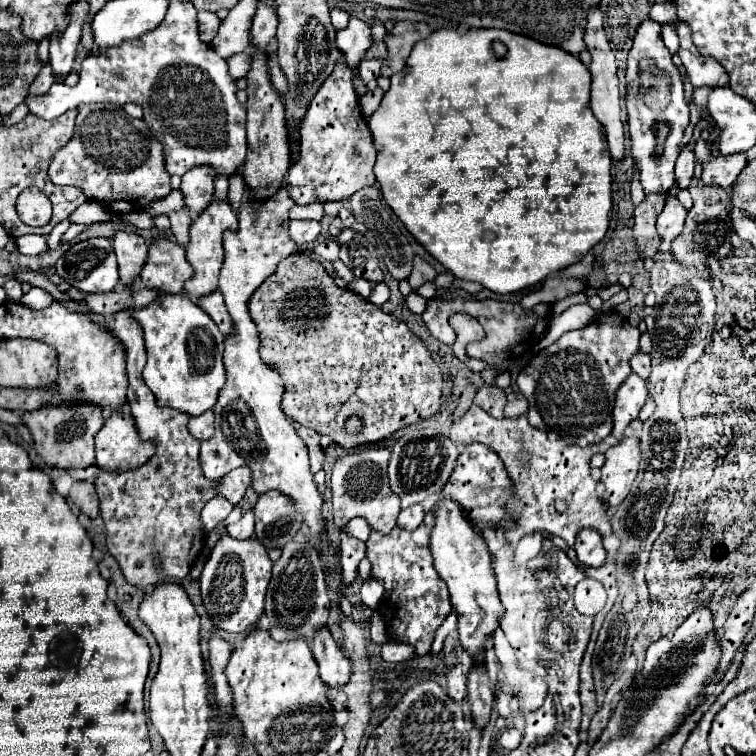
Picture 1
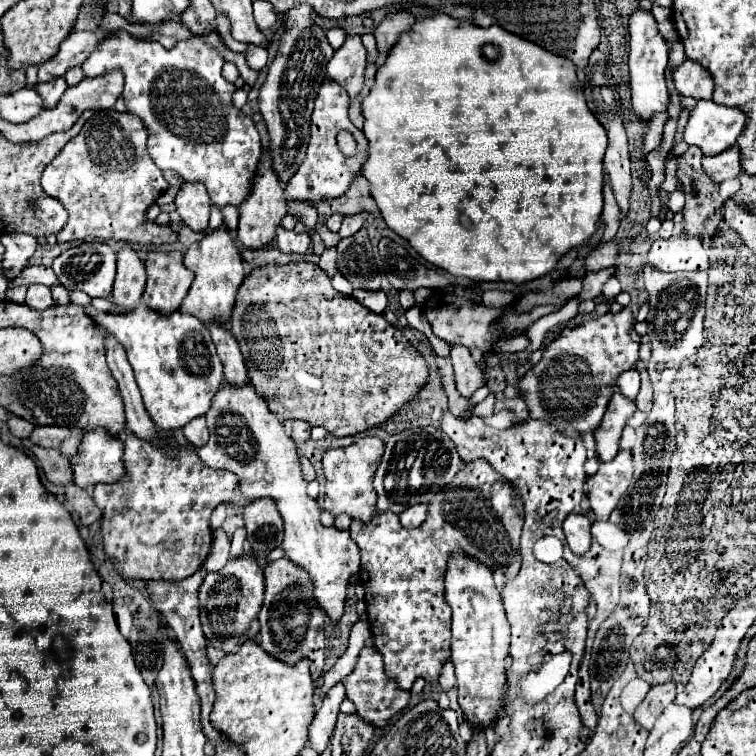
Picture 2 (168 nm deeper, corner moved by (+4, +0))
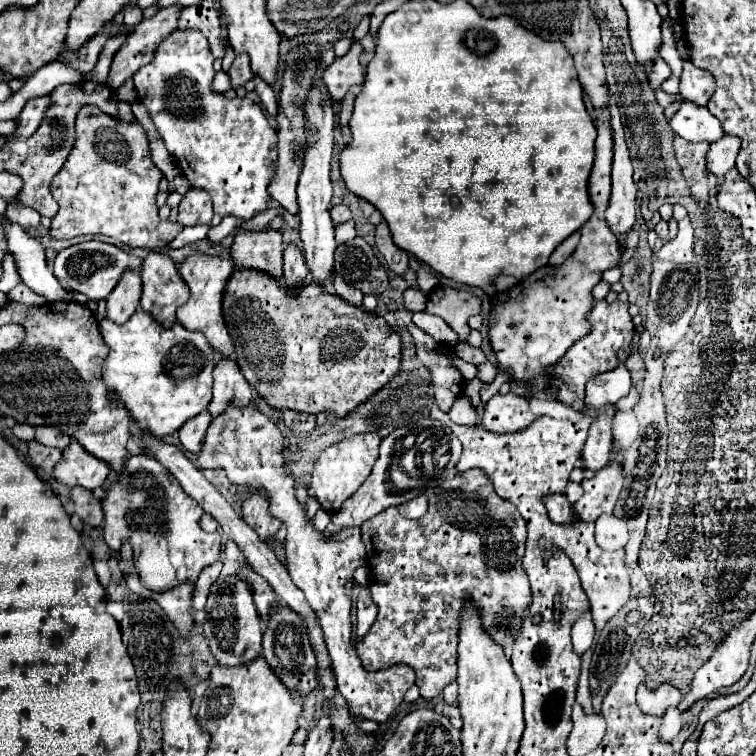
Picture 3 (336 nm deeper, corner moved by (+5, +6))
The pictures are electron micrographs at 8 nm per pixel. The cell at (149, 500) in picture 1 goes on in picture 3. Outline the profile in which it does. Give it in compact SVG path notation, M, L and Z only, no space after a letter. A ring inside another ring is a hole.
M130 456L124 472L112 482L112 486L106 492L106 498L102 502L104 508L104 542L112 548L118 550L122 540L128 540L134 548L134 566L140 574L140 580L146 588L154 590L154 592L166 592L172 590L180 584L194 584L198 580L198 574L202 572L202 568L214 564L220 560L220 552L222 552L222 540L220 534L208 534L200 528L200 518L204 514L204 510L200 508L200 504L194 502L194 498L190 498L182 486L172 478L172 476L162 476L158 474L158 460L152 456Z

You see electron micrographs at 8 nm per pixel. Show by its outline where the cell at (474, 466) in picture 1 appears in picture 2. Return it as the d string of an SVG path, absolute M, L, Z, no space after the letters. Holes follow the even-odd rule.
M473 460L465 464L463 470L457 472L453 482L437 492L433 502L429 504L427 520L413 530L401 526L397 514L381 512L371 522L351 522L351 538L357 542L361 550L361 570L359 582L365 588L365 604L367 604L367 620L371 626L371 634L375 640L377 652L381 652L385 662L385 674L393 678L399 688L411 690L415 678L423 676L427 682L437 680L443 662L449 656L449 640L451 640L451 608L443 600L443 574L445 562L451 552L467 552L479 562L503 570L505 578L513 578L519 572L521 556L519 556L519 536L523 528L523 498L501 474L493 472L487 460Z

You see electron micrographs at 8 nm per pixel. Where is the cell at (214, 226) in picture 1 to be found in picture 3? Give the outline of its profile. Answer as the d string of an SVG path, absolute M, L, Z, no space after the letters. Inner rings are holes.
M194 252L190 258L186 258L180 268L184 282L190 288L190 300L184 306L180 306L178 322L192 332L202 332L206 336L208 344L220 356L226 356L226 358L230 358L234 354L234 350L232 350L232 338L230 338L230 334L224 326L224 318L222 318L222 294L224 294L224 286L232 272L234 272L232 260L222 260L218 256L206 256L200 252Z

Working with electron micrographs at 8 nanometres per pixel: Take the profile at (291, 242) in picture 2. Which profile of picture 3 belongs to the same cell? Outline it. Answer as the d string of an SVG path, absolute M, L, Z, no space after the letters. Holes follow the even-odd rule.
M288 244L284 248L284 284L288 286L288 292L294 294L294 290L306 282L306 278L308 268L302 250L298 250L294 244Z

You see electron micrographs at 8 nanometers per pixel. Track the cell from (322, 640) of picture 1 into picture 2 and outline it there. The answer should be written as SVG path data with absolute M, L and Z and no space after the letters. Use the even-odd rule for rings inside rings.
M337 682L325 694L319 712L315 714L315 718L313 718L311 726L309 726L311 748L317 750L319 754L327 748L327 740L333 734L333 726L335 726L335 720L337 720L337 714L339 714L339 706L341 706L343 698L345 698L345 686L343 686L343 682Z

